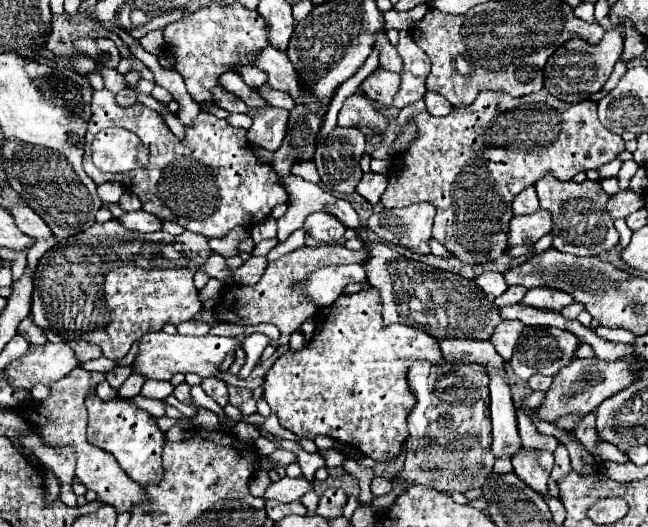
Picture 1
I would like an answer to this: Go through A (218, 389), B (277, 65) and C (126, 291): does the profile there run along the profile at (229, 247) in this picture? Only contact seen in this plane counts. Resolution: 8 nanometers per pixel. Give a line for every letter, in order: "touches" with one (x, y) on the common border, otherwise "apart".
A: apart
B: apart
C: touches (208, 245)

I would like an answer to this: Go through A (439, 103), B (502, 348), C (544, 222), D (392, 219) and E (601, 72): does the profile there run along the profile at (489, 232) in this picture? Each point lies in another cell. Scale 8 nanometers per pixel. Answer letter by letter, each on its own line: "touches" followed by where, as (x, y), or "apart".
A: touches (438, 116)
B: apart
C: touches (507, 230)
D: touches (414, 203)
E: touches (562, 99)

